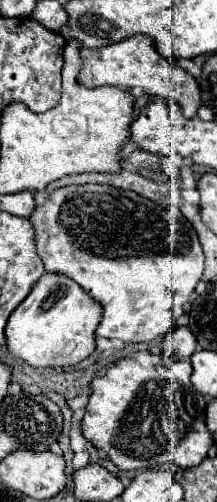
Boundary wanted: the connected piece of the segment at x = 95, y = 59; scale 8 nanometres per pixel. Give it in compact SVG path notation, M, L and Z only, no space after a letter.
M137 34L129 40L123 40L119 44L111 44L105 48L95 48L95 50L83 48L81 60L83 60L83 66L81 66L77 80L79 80L79 84L83 84L87 88L117 86L121 90L131 90L131 88L139 86L147 94L161 96L169 104L181 106L183 114L189 118L193 118L201 106L201 90L199 90L197 80L187 70L177 66L175 60L165 58L157 50L155 42L145 34Z

